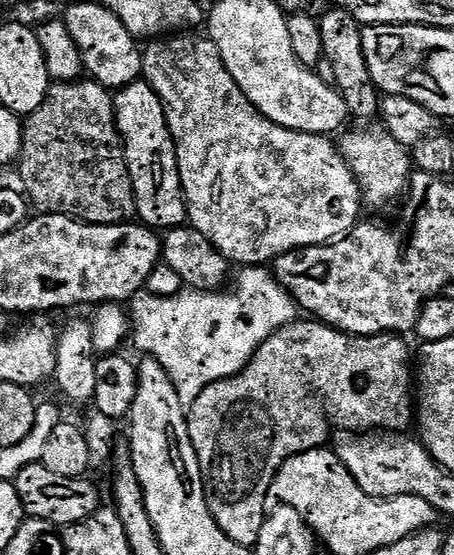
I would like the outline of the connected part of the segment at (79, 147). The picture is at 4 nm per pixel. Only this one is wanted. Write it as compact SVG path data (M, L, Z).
M94 79L52 84L45 103L41 103L41 107L37 107L37 111L26 118L25 148L17 168L23 176L22 188L32 202L39 201L40 210L66 213L69 217L78 217L91 225L121 225L136 216L135 188L127 166L123 139L115 122L115 99L112 90Z

